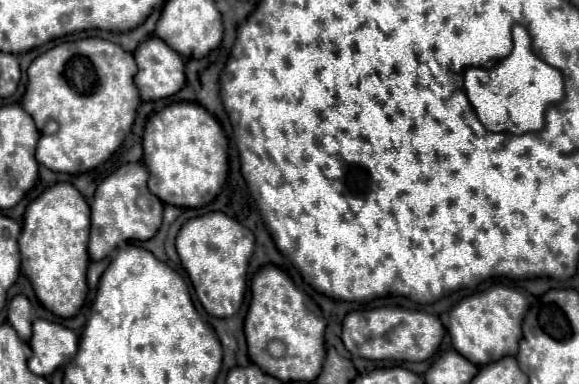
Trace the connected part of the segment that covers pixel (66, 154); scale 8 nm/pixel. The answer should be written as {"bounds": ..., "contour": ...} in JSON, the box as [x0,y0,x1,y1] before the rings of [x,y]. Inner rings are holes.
{"bounds":[21,38,141,174],"contour":[[[81,38],[75,42],[63,42],[37,56],[27,70],[29,82],[21,102],[21,106],[31,114],[39,130],[39,144],[35,154],[37,162],[53,172],[81,174],[109,160],[129,134],[137,108],[141,104],[139,90],[137,86],[133,86],[133,74],[137,74],[133,54],[125,52],[119,44],[103,38]],[[47,122],[57,122],[57,132],[45,134]]]}

